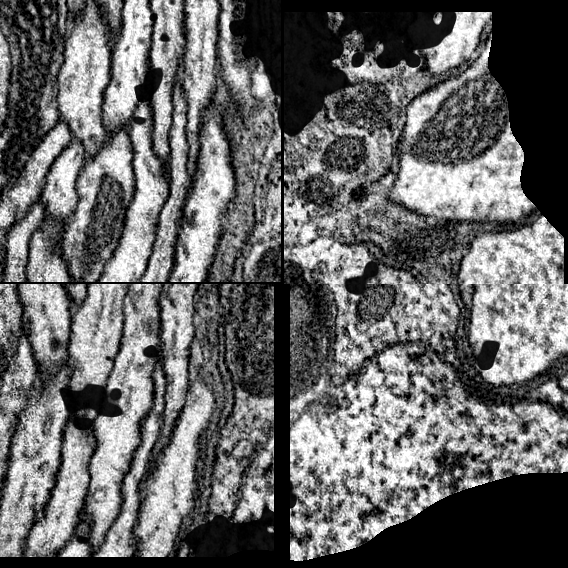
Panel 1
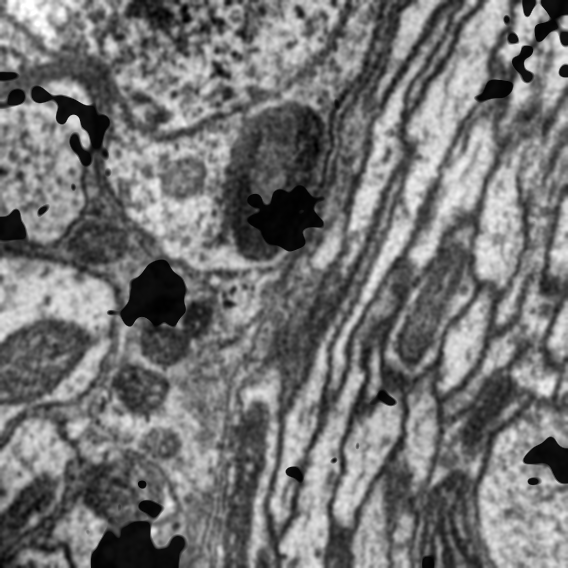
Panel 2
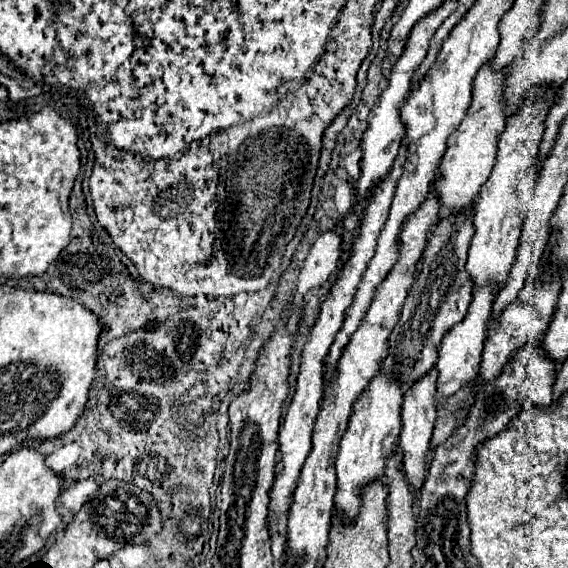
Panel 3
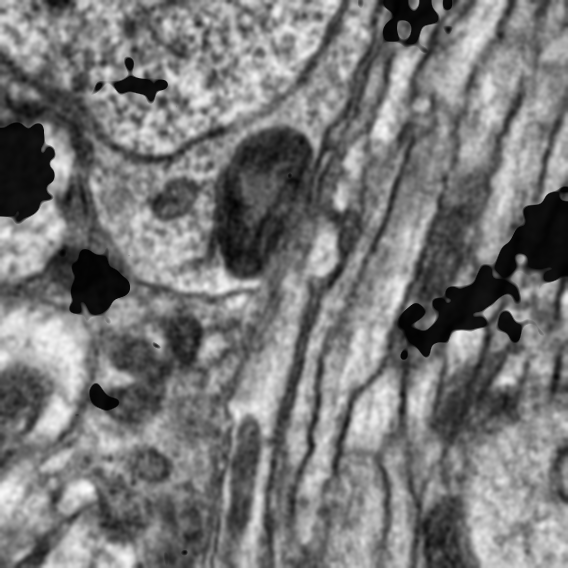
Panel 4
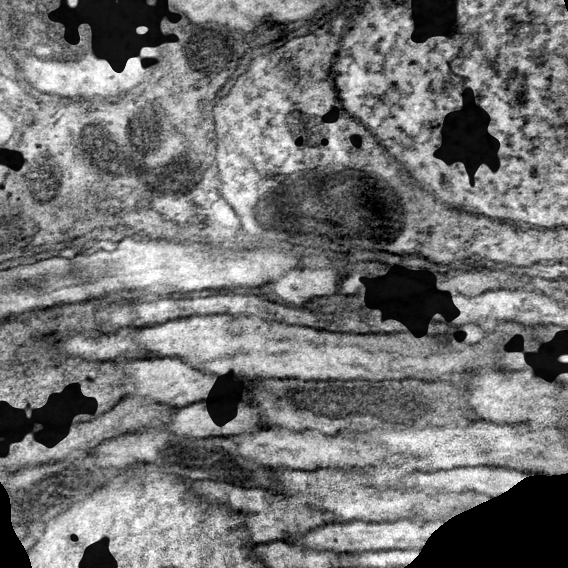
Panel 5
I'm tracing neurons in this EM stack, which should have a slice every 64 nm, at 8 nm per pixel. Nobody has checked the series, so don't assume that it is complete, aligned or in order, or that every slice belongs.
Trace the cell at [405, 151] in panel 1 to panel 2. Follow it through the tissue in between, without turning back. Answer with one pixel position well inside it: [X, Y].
[39, 327]

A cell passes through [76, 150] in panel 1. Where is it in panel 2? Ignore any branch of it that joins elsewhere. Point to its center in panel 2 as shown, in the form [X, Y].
[464, 345]

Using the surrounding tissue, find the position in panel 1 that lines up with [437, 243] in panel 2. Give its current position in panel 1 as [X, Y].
[100, 292]

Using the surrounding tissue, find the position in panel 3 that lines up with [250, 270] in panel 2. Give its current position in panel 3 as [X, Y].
[241, 291]

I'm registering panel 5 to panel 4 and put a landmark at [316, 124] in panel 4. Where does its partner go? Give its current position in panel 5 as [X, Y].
[420, 239]

